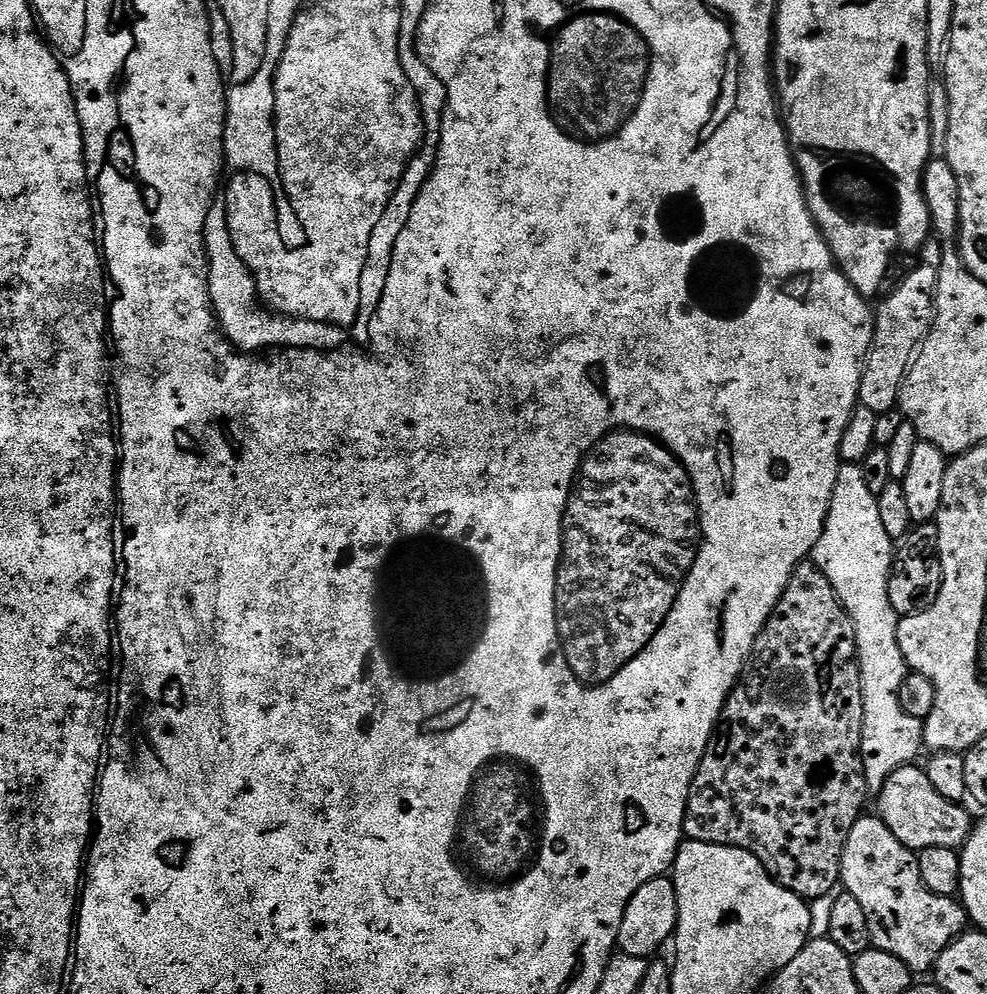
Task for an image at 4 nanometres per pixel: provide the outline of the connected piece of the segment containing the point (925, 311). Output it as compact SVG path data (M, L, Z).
M929 239L918 253L920 265L910 269L905 274L904 281L881 302L880 309L875 309L872 345L864 363L859 403L865 404L878 414L891 412L897 407L904 377L912 367L918 349L928 336L933 320L936 319L936 283L945 253L945 249L940 248L939 243L941 244L939 239Z

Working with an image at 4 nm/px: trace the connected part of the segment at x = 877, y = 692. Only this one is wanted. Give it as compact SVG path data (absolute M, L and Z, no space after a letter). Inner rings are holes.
M841 463L822 538L818 538L810 557L811 563L826 574L840 605L854 622L864 703L860 753L864 777L872 794L879 794L886 778L890 778L894 770L913 763L924 748L924 721L910 718L906 710L902 710L902 702L898 702L898 690L902 690L902 682L910 669L902 658L902 646L898 646L900 617L894 606L890 606L888 576L892 573L894 542L890 534L886 534L886 526L882 526L876 498L866 487L863 467Z

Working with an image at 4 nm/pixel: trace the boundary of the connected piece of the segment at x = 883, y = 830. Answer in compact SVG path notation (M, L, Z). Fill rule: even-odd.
M861 815L860 820L854 822L846 838L846 846L840 859L843 891L854 894L854 898L858 898L862 906L862 911L866 913L866 922L870 922L872 947L881 948L886 954L894 954L894 958L902 961L914 974L920 974L927 968L929 971L942 954L942 950L946 950L946 946L954 943L957 936L965 931L969 923L968 914L959 899L939 896L930 891L920 877L917 853L902 846L902 842L898 842L898 838L894 838L894 834L890 834L890 830L880 821L879 815L868 815Z

